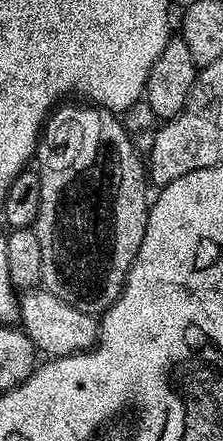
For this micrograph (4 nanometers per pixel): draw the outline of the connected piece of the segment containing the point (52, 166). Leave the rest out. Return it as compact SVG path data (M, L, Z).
M68 105L57 106L49 114L34 156L42 189L42 201L34 224L38 245L42 245L40 278L47 290L60 295L62 301L74 305L74 309L100 317L123 293L128 270L142 245L148 224L150 179L141 152L131 143L123 122L113 112L95 105L64 106Z

